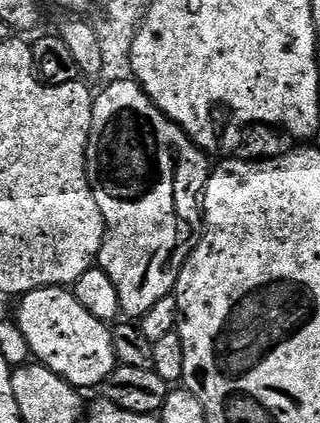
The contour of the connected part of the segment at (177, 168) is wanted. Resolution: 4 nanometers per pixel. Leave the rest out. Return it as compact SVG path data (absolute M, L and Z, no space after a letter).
M134 79L113 81L106 84L102 89L104 91L100 95L98 92L94 96L93 121L91 122L89 141L87 142L87 176L89 177L89 185L93 189L93 201L97 201L98 207L101 209L101 217L105 221L105 229L107 230L99 250L97 265L102 271L109 273L109 281L113 281L113 286L117 289L120 312L127 317L141 317L145 313L149 313L149 309L153 309L153 305L157 305L157 301L161 301L161 297L174 292L181 269L191 255L193 240L196 238L197 228L201 223L201 196L203 190L207 188L207 176L209 174L209 166L207 167L208 156L192 143L189 136L164 111L158 111L155 108L154 101L145 94L143 88Z

